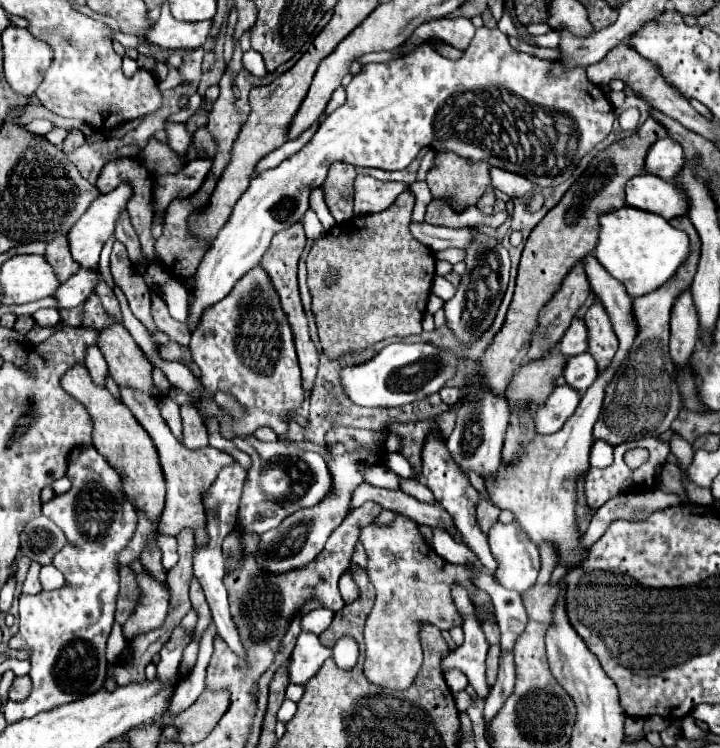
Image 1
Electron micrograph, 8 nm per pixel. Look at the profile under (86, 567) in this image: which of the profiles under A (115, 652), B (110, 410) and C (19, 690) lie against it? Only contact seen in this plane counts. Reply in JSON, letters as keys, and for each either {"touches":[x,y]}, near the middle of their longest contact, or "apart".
{"A":{"touches":[106,645]},"B":{"touches":[112,469]},"C":{"touches":[29,693]}}

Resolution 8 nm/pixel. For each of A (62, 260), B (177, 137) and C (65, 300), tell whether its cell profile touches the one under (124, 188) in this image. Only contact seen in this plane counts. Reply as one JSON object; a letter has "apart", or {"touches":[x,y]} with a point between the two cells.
{"A":{"touches":[71,252]},"B":"apart","C":{"touches":[89,267]}}

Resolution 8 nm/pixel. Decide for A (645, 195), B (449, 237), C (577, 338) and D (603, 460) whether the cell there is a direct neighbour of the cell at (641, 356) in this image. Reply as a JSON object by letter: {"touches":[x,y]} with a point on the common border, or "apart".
{"A":{"touches":[678,216]},"B":"apart","C":"apart","D":{"touches":[603,440]}}

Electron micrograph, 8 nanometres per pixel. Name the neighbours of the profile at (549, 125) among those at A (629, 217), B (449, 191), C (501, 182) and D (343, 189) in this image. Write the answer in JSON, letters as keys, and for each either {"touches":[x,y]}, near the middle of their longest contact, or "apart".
{"A":"apart","B":{"touches":[464,158]},"C":{"touches":[516,174]},"D":{"touches":[327,173]}}

